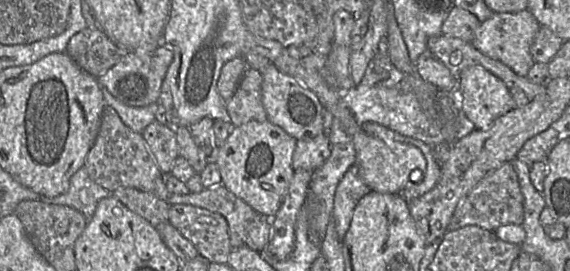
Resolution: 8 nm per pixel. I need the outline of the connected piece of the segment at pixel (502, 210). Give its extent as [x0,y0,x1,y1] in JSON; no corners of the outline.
[448,162,524,231]

